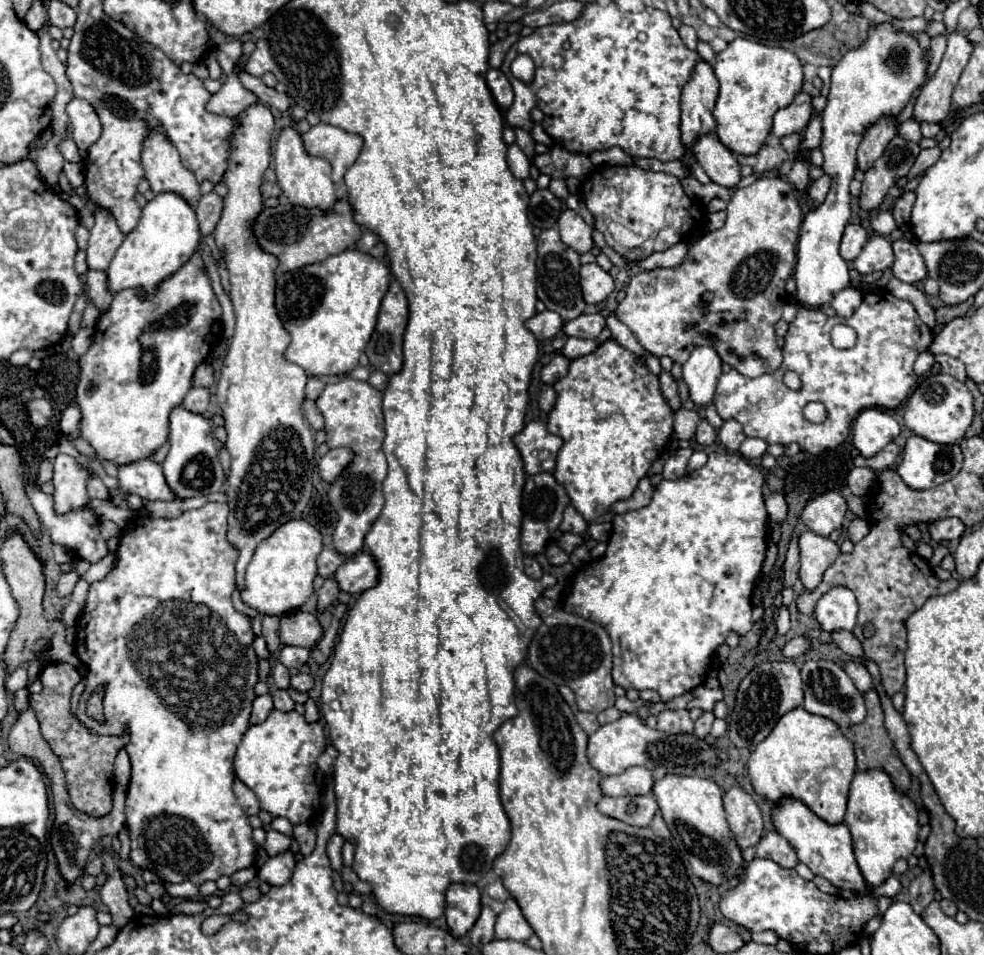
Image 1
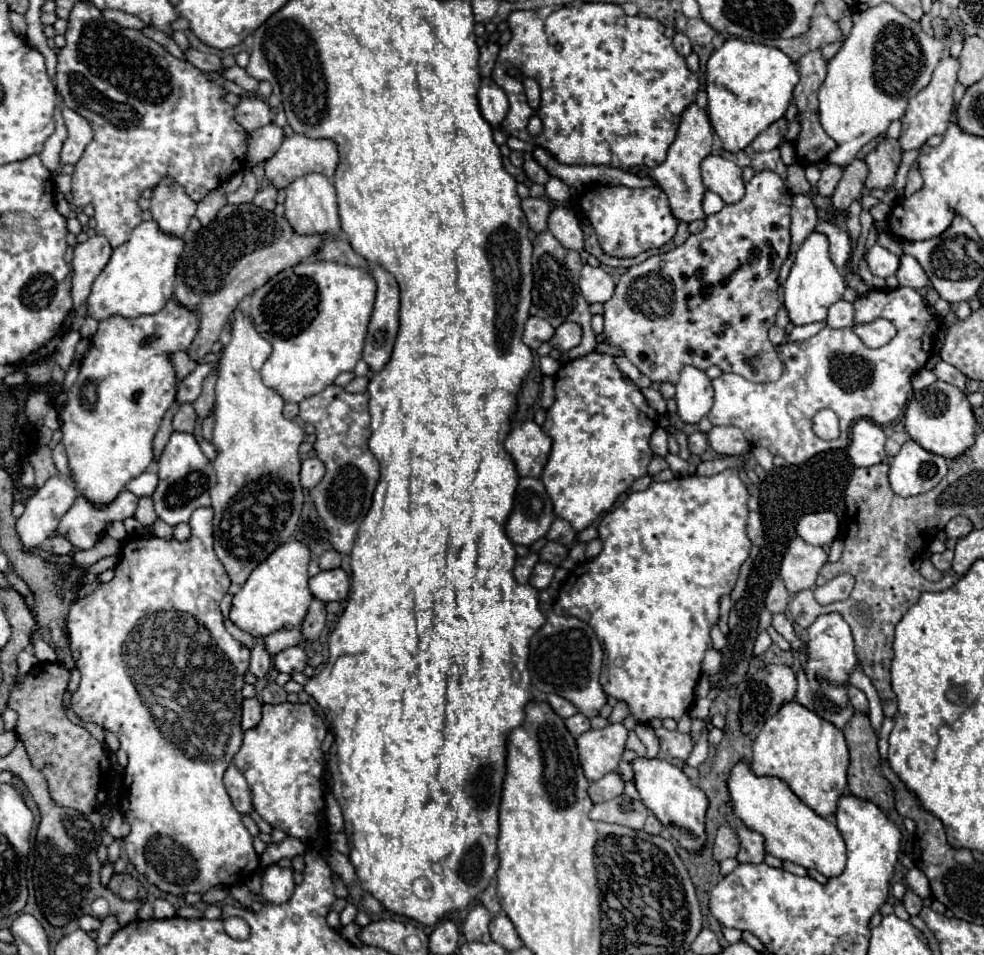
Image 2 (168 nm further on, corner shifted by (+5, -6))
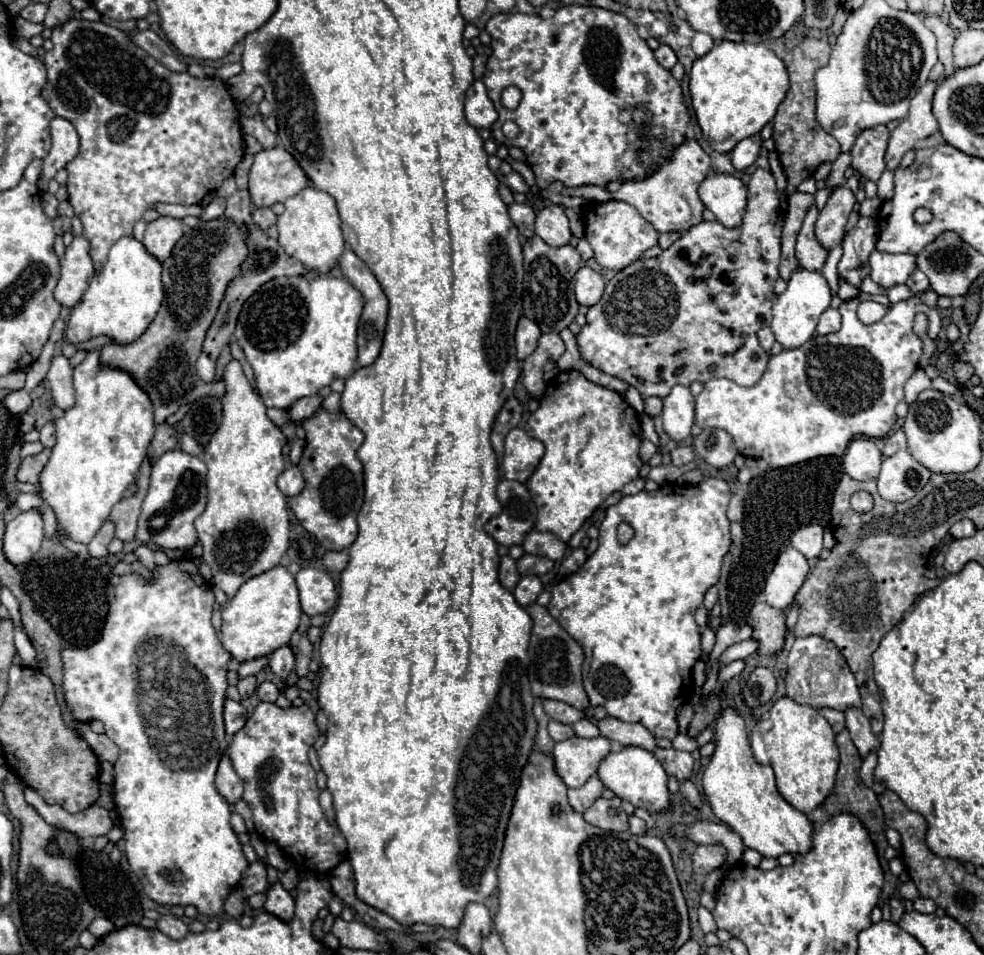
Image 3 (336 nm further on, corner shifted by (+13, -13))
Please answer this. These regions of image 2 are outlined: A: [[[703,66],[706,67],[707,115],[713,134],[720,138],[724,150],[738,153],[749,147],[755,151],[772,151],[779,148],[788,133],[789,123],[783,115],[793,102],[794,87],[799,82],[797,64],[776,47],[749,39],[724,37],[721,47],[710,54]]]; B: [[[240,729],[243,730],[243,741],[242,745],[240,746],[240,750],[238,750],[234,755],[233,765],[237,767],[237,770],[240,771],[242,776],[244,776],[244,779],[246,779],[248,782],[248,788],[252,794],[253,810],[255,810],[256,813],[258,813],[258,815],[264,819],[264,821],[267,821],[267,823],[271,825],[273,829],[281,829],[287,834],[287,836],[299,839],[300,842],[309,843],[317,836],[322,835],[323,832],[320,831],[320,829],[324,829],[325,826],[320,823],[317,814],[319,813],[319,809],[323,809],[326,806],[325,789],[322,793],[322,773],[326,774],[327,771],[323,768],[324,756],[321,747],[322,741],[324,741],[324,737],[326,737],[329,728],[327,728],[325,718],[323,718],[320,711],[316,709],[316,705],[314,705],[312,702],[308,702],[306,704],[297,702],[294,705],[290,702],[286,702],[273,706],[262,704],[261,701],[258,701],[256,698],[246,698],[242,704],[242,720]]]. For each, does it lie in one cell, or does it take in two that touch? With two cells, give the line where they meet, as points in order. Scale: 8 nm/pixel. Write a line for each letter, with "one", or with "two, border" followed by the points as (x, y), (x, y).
A: two, border (783, 116), (774, 120), (750, 146)
B: two, border (263, 704), (259, 721), (252, 728), (248, 728), (243, 732)

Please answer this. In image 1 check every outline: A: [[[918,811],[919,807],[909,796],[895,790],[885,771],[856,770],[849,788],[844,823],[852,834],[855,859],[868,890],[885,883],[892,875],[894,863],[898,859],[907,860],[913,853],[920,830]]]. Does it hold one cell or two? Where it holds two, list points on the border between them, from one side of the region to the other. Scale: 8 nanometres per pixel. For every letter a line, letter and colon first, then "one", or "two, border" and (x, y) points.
A: one

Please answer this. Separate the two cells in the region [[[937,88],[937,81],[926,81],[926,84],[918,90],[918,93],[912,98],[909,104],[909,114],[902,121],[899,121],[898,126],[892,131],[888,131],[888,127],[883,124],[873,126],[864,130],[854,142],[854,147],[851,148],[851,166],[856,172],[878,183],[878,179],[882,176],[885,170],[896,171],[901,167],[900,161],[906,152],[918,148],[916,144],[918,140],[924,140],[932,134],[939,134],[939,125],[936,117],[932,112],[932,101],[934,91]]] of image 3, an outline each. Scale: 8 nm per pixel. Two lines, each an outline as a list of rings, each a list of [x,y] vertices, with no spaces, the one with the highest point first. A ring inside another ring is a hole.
[[[926,81],[909,104],[909,114],[890,131],[885,152],[885,170],[896,171],[906,152],[918,148],[918,140],[939,134],[939,125],[932,112],[932,101],[937,81]]]
[[[883,124],[864,130],[851,148],[851,166],[856,172],[878,183],[885,172],[884,156],[887,150],[890,131]]]

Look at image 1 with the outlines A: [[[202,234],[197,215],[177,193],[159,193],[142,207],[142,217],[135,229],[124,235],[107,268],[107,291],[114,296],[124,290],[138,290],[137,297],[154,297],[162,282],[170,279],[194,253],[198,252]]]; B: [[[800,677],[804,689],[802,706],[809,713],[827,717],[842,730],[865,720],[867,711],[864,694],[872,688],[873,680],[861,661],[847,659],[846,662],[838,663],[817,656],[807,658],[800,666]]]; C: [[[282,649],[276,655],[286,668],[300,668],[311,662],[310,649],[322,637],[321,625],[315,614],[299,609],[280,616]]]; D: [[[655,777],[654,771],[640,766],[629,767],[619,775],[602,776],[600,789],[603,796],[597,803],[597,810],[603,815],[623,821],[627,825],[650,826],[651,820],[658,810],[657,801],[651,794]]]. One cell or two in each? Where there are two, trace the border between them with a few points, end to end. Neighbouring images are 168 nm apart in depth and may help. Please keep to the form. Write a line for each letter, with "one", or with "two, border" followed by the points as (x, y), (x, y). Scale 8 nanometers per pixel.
A: one
B: two, border (841, 663), (844, 672), (863, 694)
C: two, border (282, 646), (305, 646), (309, 649)
D: two, border (650, 794), (626, 795), (603, 796)

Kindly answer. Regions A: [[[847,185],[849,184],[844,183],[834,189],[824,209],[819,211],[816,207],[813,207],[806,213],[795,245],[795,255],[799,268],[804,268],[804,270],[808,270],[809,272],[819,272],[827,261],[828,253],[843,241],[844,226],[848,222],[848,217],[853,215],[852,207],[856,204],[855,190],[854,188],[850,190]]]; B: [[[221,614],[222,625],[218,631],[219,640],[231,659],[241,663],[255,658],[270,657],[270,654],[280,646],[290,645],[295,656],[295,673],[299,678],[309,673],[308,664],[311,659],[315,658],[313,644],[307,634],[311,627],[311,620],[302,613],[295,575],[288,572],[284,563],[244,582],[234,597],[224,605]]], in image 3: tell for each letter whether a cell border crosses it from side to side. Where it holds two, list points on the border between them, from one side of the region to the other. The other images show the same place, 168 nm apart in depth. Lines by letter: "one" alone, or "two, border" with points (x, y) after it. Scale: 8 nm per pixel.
A: two, border (819, 211), (814, 223), (813, 232), (815, 239), (828, 252)
B: two, border (303, 614), (289, 639), (289, 644)

